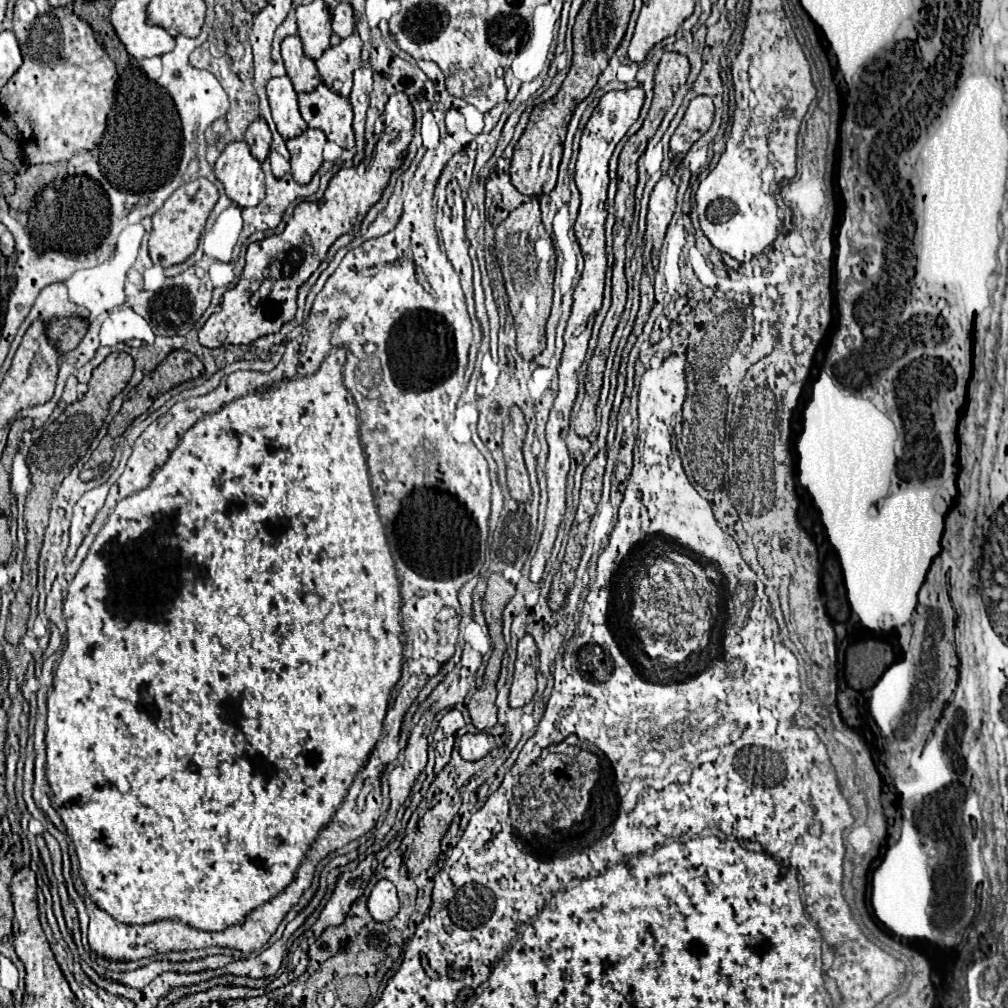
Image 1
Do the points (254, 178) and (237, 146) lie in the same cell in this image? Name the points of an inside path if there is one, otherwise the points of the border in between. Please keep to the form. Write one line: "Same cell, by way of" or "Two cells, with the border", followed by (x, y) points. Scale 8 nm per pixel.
Same cell, by way of (246, 161)

